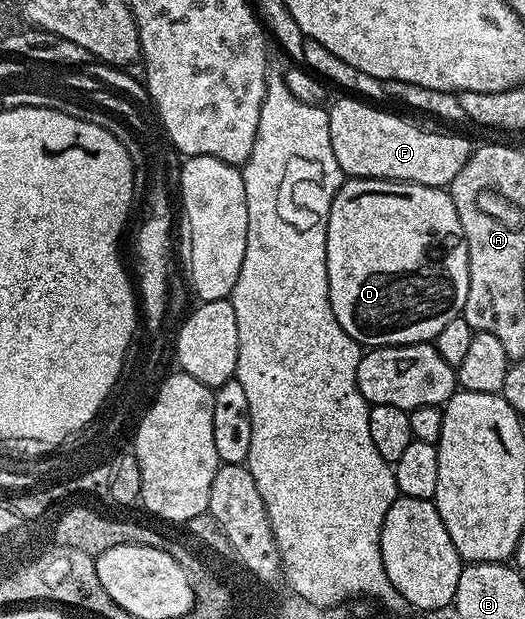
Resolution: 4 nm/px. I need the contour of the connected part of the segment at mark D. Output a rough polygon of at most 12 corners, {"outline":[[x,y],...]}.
{"outline":[[347,179],[328,214],[336,322],[363,349],[462,315],[449,191]]}

